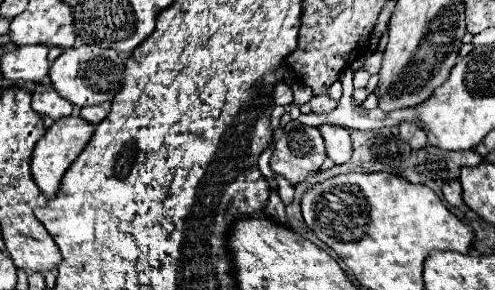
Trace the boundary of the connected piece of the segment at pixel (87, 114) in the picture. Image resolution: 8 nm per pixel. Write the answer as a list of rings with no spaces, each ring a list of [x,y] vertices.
[[[106,101],[104,105],[92,105],[92,107],[84,107],[80,109],[80,117],[92,125],[98,125],[106,115],[110,113],[110,103]]]

